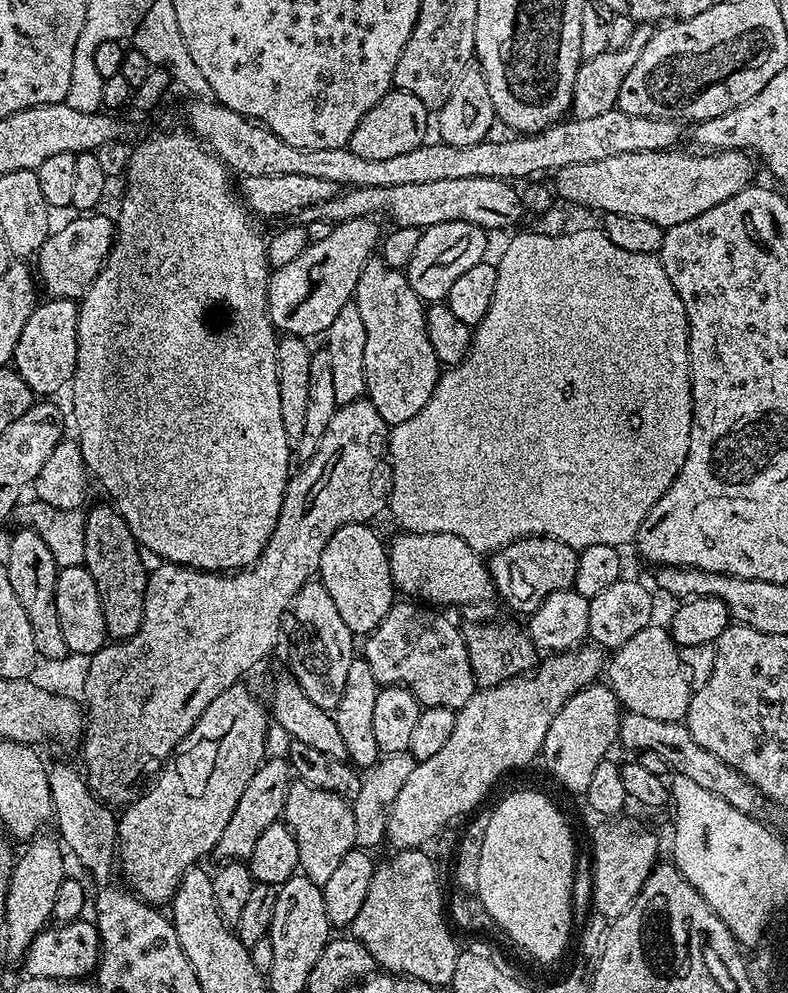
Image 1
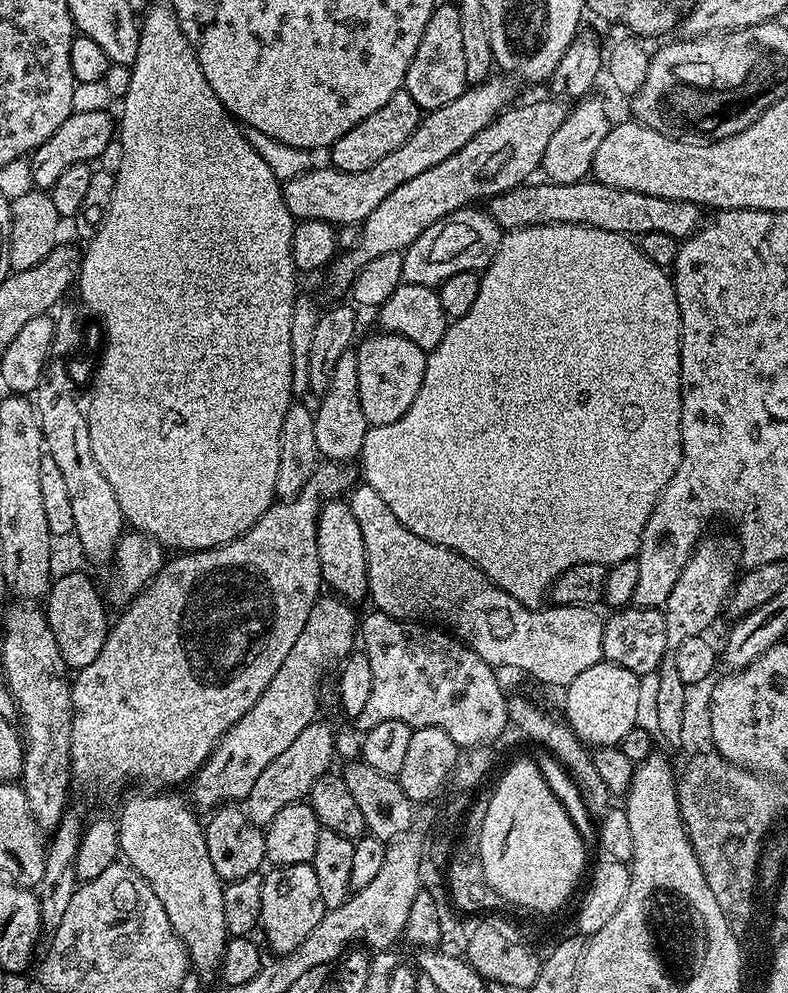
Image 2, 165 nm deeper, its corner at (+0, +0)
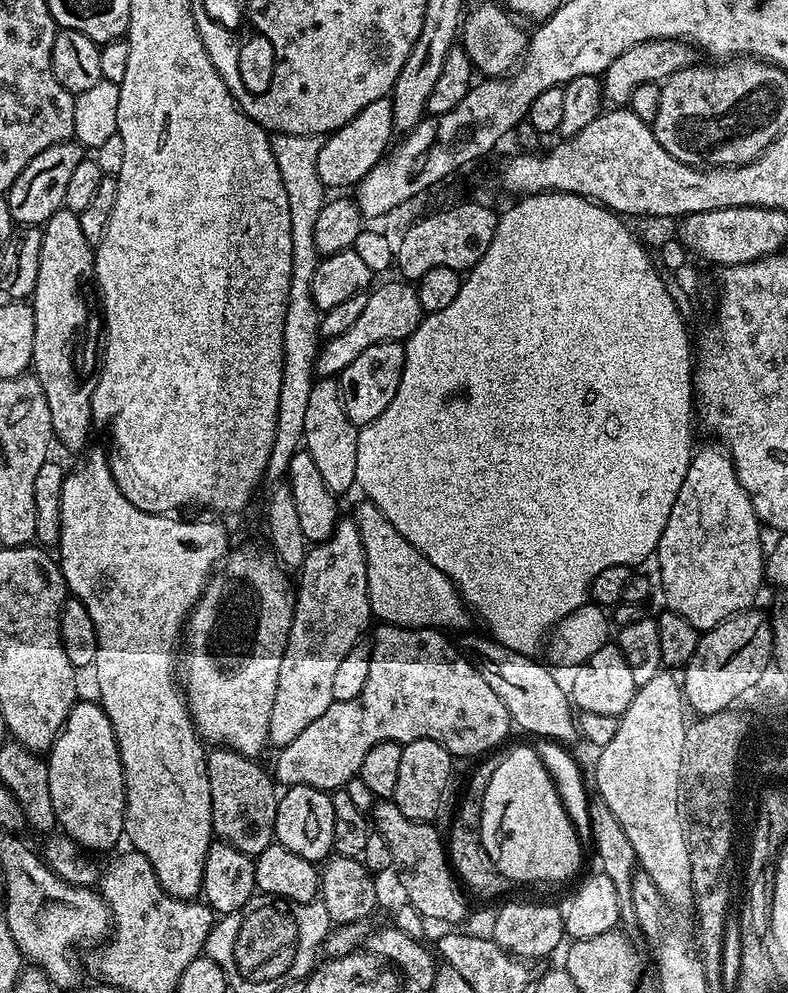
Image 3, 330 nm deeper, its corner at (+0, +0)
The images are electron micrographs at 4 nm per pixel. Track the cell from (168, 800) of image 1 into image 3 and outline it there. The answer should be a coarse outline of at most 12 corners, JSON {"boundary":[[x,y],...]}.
{"boundary":[[355,519],[307,549],[268,742],[334,702],[374,617]]}

